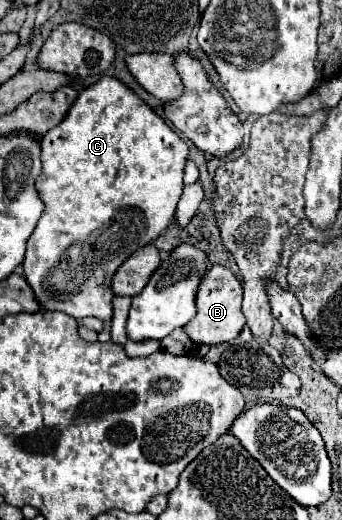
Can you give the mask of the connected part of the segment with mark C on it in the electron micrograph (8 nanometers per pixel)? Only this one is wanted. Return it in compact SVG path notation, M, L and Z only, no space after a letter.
M101 78L99 82L87 86L75 100L75 104L71 106L69 114L65 116L65 120L55 126L53 130L49 130L43 138L41 138L41 174L35 180L35 188L39 198L45 202L45 210L37 222L37 228L33 232L33 236L27 242L27 254L23 260L23 276L29 282L35 300L39 302L39 306L43 310L49 312L65 312L69 316L73 316L75 320L87 318L87 316L95 316L101 318L105 322L105 330L101 332L99 340L107 340L109 338L109 330L111 330L111 316L113 316L113 290L111 290L111 278L117 272L117 268L125 262L125 258L129 258L135 250L139 250L141 246L149 244L151 240L155 240L163 230L167 230L169 222L173 220L177 202L181 198L181 190L183 190L183 168L187 162L187 154L189 154L189 146L163 122L163 118L159 118L139 96L135 96L133 92L129 92L119 80L115 78Z

